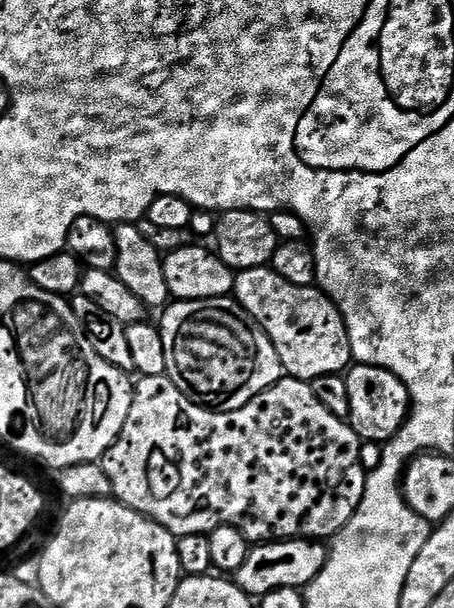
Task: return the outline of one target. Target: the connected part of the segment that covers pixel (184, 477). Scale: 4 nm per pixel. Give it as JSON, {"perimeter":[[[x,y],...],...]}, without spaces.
{"perimeter":[[[285,375],[280,381],[276,381],[267,391],[255,395],[247,407],[239,407],[239,411],[227,411],[226,413],[215,413],[211,409],[205,409],[202,405],[196,405],[175,383],[171,383],[169,377],[141,377],[133,387],[133,402],[131,411],[127,411],[127,423],[123,423],[123,431],[119,439],[101,456],[100,464],[103,471],[107,471],[107,479],[111,479],[113,497],[121,504],[142,513],[155,523],[159,523],[168,533],[174,537],[186,537],[187,535],[208,535],[219,527],[235,527],[250,543],[268,543],[270,541],[291,541],[304,539],[307,541],[321,541],[336,537],[343,527],[355,515],[359,503],[363,499],[365,490],[365,479],[367,476],[367,465],[361,462],[361,448],[363,442],[359,435],[349,425],[348,420],[343,417],[331,415],[319,398],[315,396],[312,384],[300,381],[294,377]]]}

